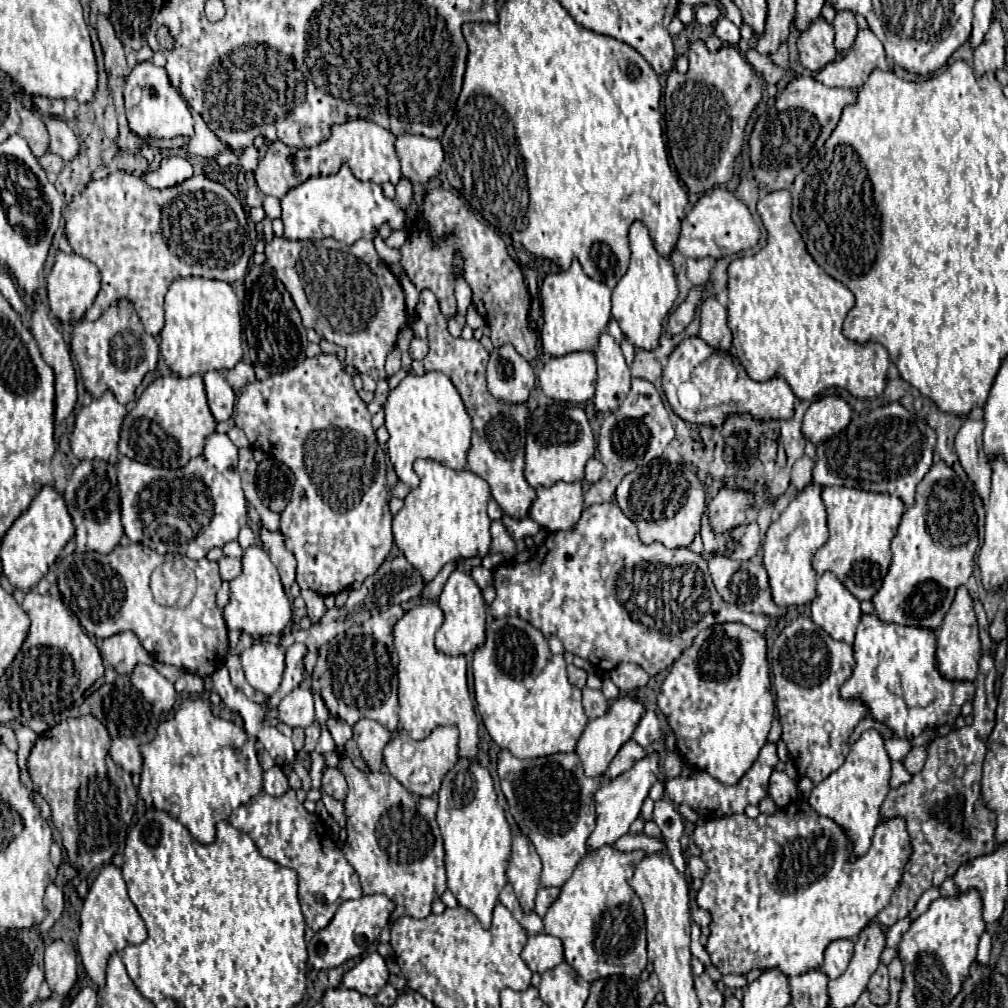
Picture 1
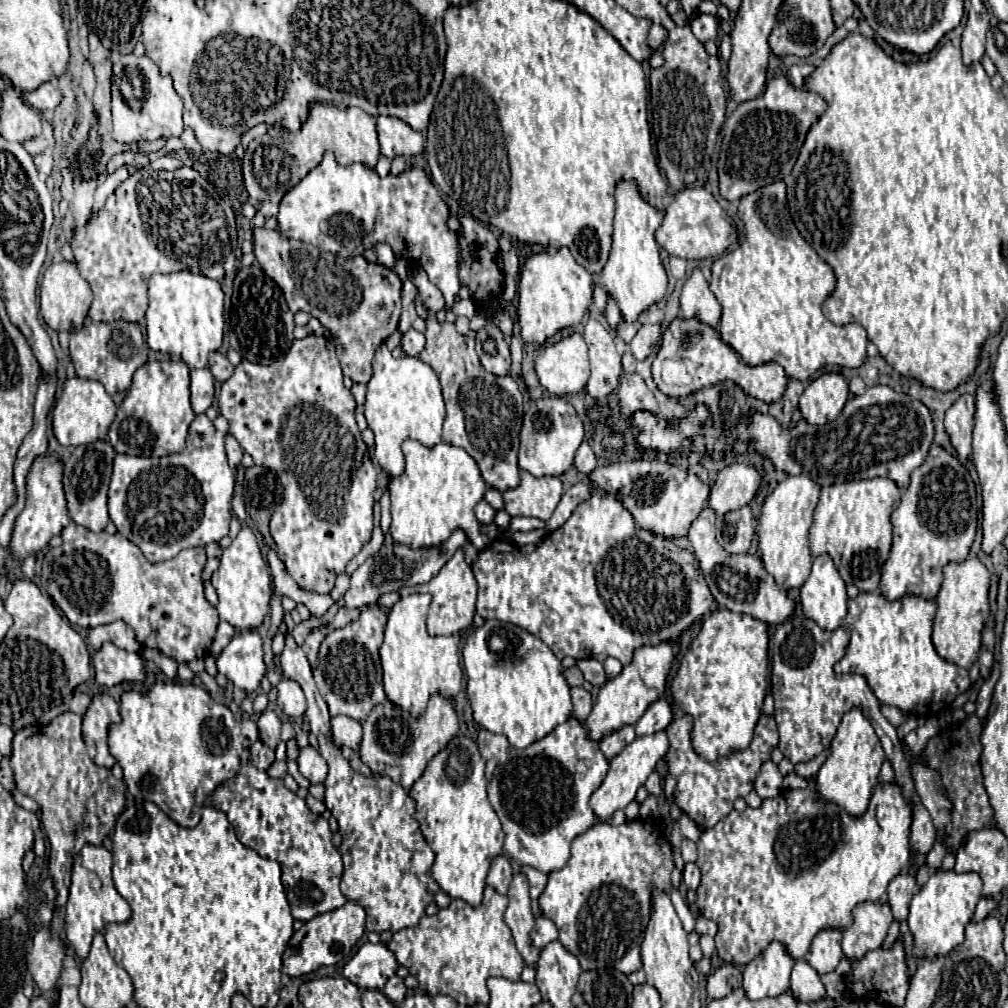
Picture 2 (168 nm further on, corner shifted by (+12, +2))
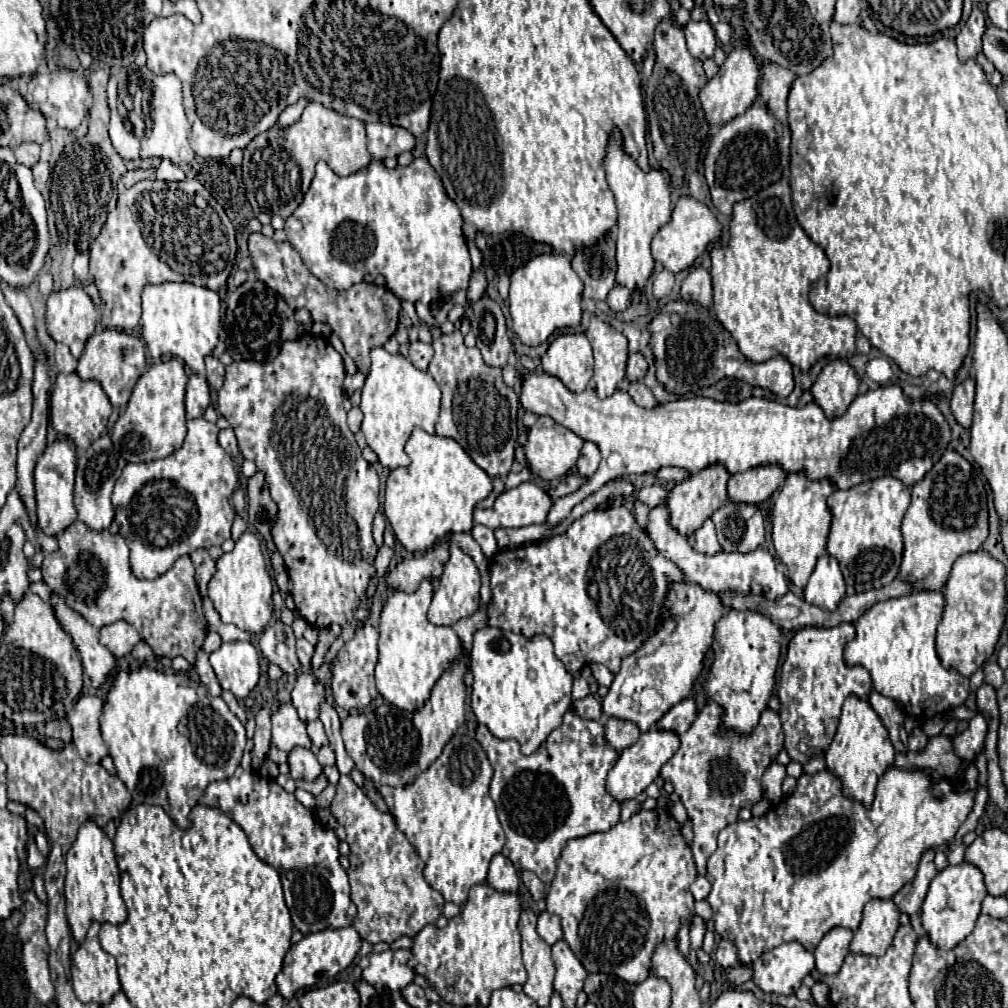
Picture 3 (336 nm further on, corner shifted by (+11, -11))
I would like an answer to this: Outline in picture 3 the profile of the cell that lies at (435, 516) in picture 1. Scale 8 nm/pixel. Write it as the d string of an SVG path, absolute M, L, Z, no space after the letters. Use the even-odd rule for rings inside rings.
M415 431L405 445L405 453L411 459L409 467L401 467L391 471L385 487L385 507L383 513L391 523L395 539L407 551L427 551L447 533L471 533L473 527L473 509L491 493L493 485L489 475L479 469L471 457L463 451L459 443L453 439L443 439L437 435L427 435L423 431Z

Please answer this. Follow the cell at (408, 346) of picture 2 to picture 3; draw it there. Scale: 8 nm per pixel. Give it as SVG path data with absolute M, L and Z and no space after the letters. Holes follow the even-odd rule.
M415 341L409 345L409 359L411 363L421 369L421 371L427 371L427 365L433 357L433 347L427 345L427 343L421 343L421 341Z

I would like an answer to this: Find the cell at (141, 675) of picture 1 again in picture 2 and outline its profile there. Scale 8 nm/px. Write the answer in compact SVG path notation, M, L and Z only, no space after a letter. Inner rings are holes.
M104 642L102 648L94 652L94 672L98 684L102 686L136 682L146 674L140 654L120 650L112 642Z

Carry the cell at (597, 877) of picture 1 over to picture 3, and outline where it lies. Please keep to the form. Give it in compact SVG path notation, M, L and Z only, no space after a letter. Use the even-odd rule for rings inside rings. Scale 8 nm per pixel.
M641 809L627 821L619 821L605 833L591 833L573 839L561 853L557 875L547 893L547 911L561 919L563 939L587 973L611 973L637 985L647 979L653 949L663 939L677 939L679 919L693 913L693 895L689 885L697 869L691 849L685 845L681 827L663 809Z

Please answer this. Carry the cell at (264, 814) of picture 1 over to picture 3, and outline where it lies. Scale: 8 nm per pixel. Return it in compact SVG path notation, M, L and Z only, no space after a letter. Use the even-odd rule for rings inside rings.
M237 769L233 777L225 781L215 781L205 789L205 795L201 799L209 807L219 807L225 815L229 815L249 837L249 843L255 851L255 855L275 867L281 875L283 883L283 893L285 893L285 903L291 911L293 927L299 929L303 935L323 931L323 929L339 929L339 927L349 927L357 909L349 897L349 881L347 881L347 871L339 865L339 839L331 829L325 829L321 821L317 819L317 813L313 809L303 807L291 793L287 793L277 781L263 779L255 773L249 773L245 769Z

